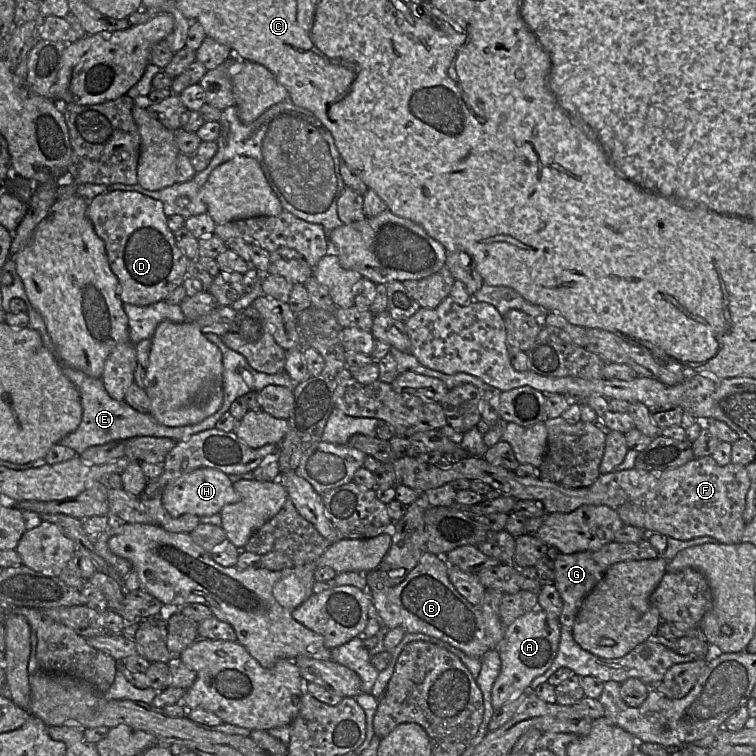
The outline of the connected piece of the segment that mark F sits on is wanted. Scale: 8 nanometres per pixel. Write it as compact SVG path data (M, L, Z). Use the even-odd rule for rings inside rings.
M711 455L694 458L682 466L662 471L634 468L612 471L601 474L591 486L579 489L567 488L542 478L521 477L515 471L493 466L483 457L475 456L463 458L448 469L419 461L417 456L397 458L392 467L396 484L405 485L421 494L457 479L477 479L489 484L502 496L540 501L547 514L569 513L582 505L605 505L619 514L624 525L683 541L710 536L722 544L740 543L746 525L743 512L750 487L746 467L732 462L720 466Z

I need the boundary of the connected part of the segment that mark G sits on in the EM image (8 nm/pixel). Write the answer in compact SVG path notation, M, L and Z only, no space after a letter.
M647 538L636 543L610 542L598 551L583 551L575 554L559 553L555 560L555 581L563 601L563 609L558 617L561 626L571 630L575 617L585 597L601 581L606 570L613 564L629 560L656 559L660 556L658 551L650 544Z

